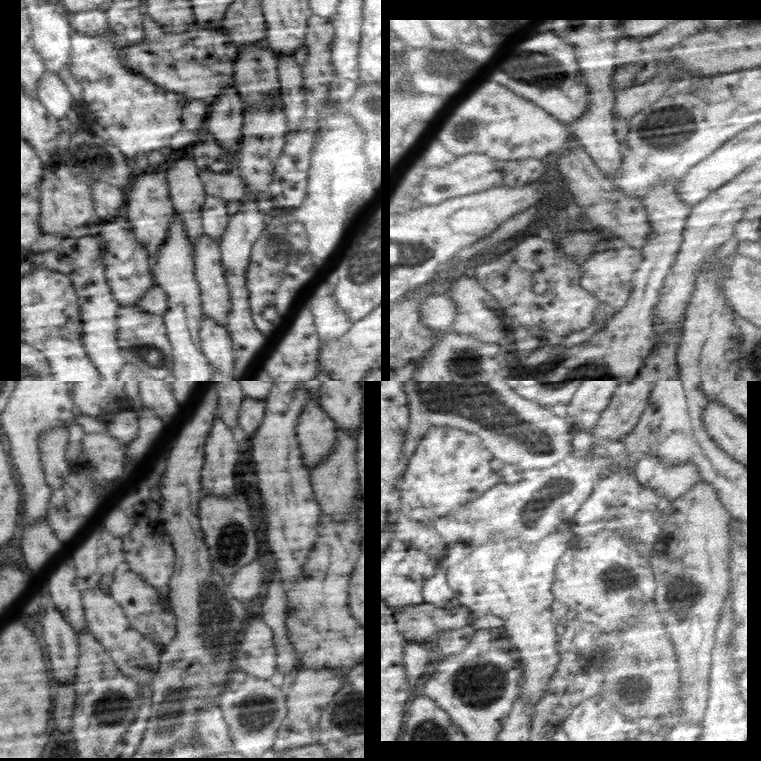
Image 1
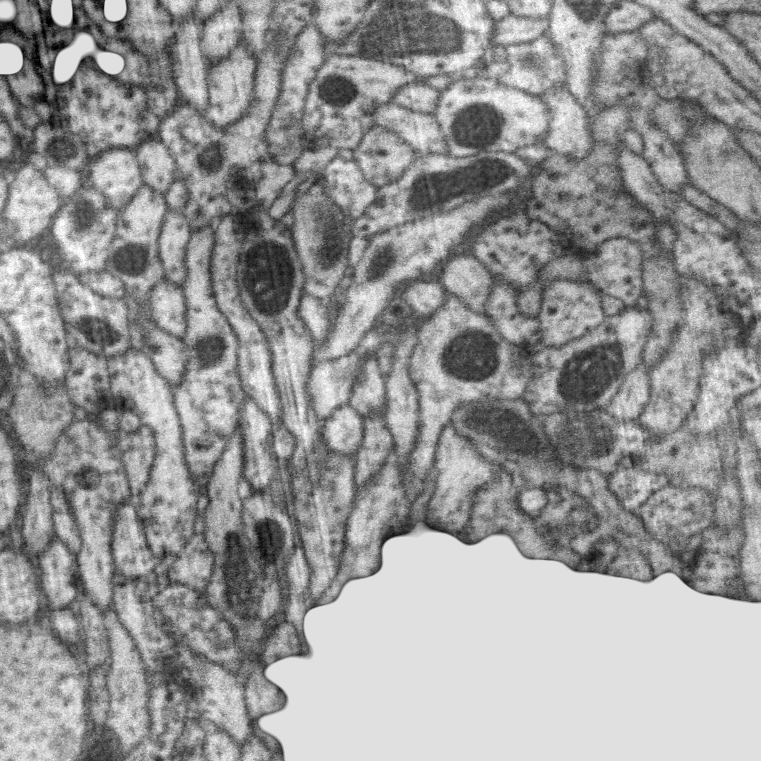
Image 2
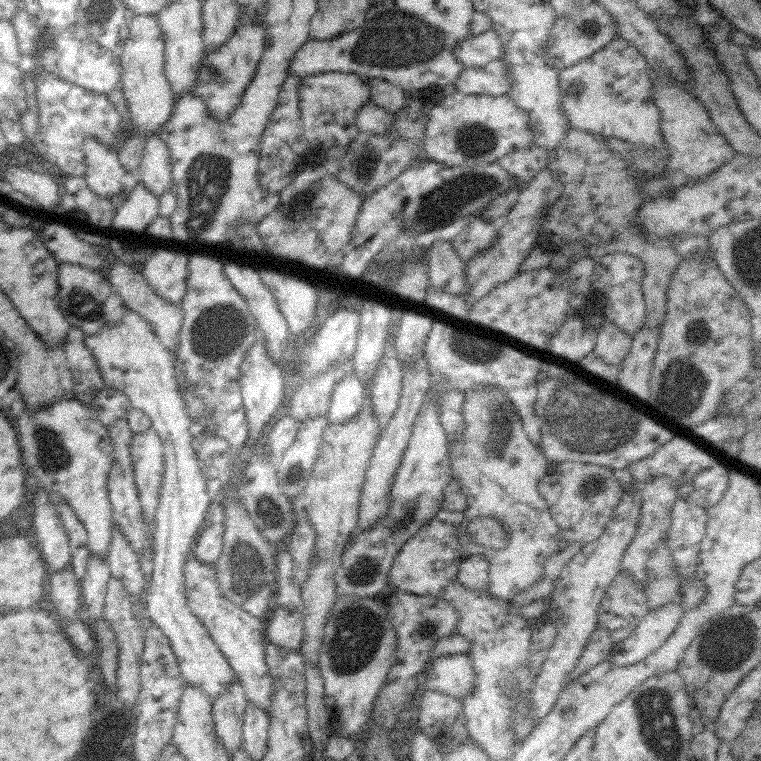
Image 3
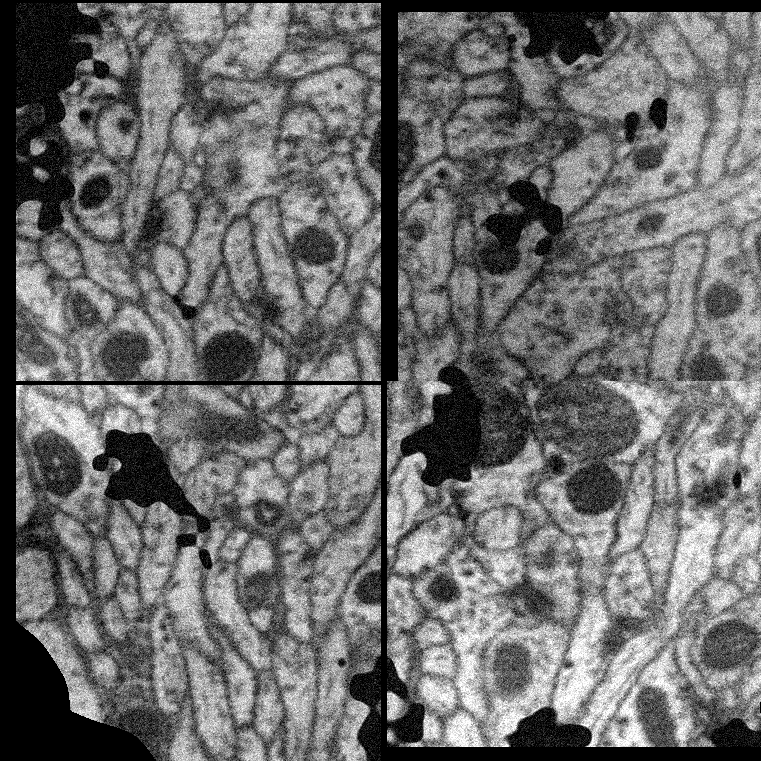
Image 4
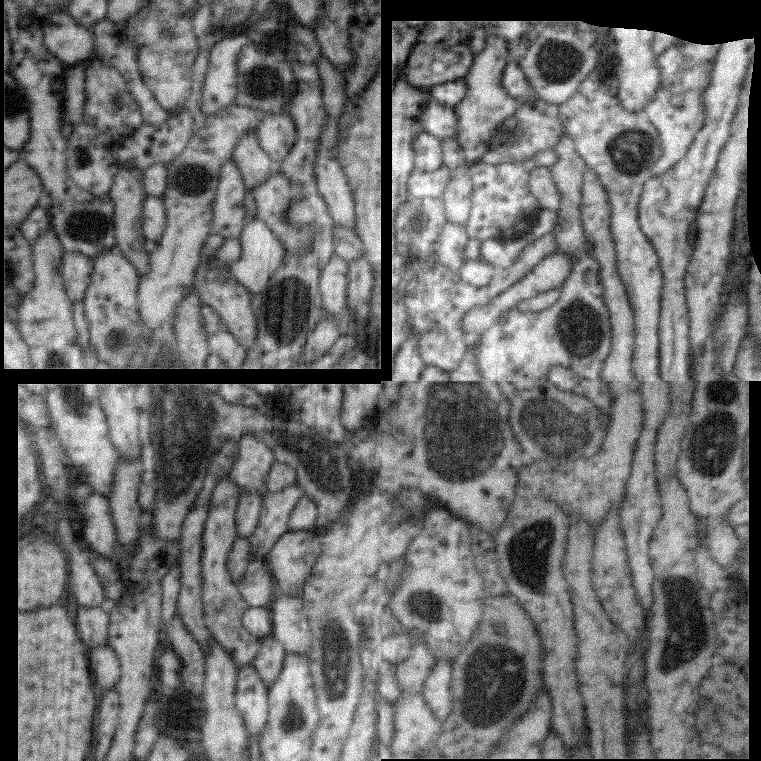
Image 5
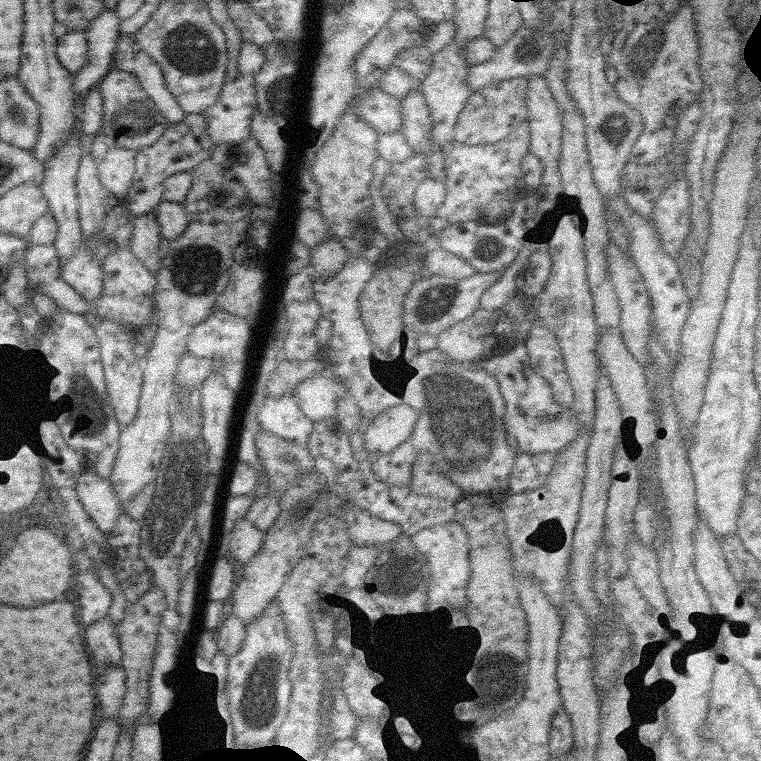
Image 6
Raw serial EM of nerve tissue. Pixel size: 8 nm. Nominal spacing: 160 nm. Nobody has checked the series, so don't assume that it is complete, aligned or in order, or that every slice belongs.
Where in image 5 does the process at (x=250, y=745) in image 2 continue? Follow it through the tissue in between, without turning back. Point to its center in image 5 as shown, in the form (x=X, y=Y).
(x=269, y=661)

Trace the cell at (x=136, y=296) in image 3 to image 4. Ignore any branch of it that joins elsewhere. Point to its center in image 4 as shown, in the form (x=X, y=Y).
(x=107, y=263)

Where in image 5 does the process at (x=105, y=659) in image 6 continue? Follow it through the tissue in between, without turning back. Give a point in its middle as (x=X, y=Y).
(x=93, y=622)

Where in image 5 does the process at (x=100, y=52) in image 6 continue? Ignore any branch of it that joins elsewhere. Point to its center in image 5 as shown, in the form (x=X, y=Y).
(x=90, y=6)

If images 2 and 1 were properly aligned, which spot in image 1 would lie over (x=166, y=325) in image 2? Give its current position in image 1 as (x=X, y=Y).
(x=204, y=339)

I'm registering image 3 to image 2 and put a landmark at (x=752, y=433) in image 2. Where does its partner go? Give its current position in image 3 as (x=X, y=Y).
(x=745, y=452)

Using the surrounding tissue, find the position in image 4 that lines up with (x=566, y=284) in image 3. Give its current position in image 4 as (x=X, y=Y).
(x=589, y=280)

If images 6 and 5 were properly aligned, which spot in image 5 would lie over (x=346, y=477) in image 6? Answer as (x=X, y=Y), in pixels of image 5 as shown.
(x=376, y=482)

